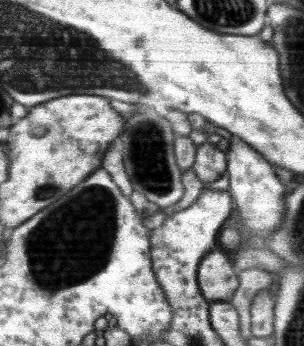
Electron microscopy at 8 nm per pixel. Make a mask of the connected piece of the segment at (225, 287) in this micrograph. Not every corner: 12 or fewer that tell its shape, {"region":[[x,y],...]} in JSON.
{"region":[[217,247],[199,265],[207,301],[231,301],[239,279]]}

